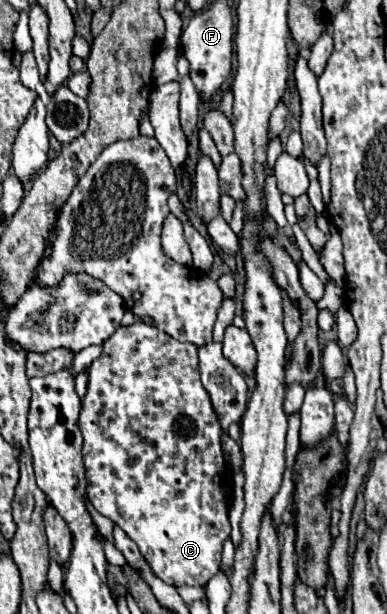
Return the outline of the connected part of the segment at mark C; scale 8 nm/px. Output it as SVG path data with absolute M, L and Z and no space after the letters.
M136 320L130 326L120 326L104 344L102 354L88 366L88 392L82 402L82 412L78 420L78 428L84 436L82 458L86 466L86 482L88 482L88 498L94 508L118 524L130 540L134 540L140 548L140 554L150 564L154 574L166 584L188 584L188 586L204 586L214 574L220 572L222 562L222 546L230 538L230 520L228 520L228 502L232 494L232 472L226 464L222 452L222 428L218 424L216 412L212 408L210 396L200 382L198 370L198 348L192 342L180 342L156 326L146 326Z

